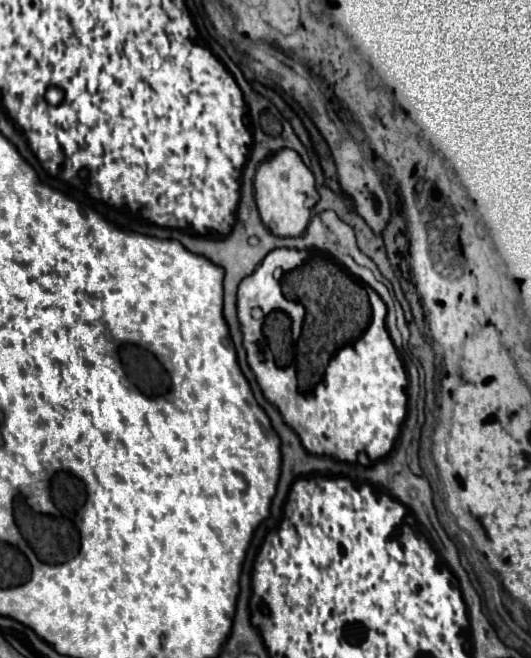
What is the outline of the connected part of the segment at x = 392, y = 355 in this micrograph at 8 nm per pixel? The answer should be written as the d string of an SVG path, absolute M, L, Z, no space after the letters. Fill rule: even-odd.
M275 248L265 256L261 266L240 283L237 291L237 316L243 328L243 346L247 350L249 366L257 376L265 398L279 408L283 420L299 434L301 444L311 454L331 456L343 462L359 462L363 454L367 454L371 462L383 460L393 450L401 426L407 418L407 374L385 328L385 302L371 288L365 288L369 304L373 308L373 320L369 328L363 332L361 338L357 338L355 344L347 344L337 352L337 356L325 368L321 382L313 388L311 394L301 394L293 368L277 368L273 360L265 360L265 356L269 354L263 350L261 344L263 318L255 314L283 310L292 321L292 339L296 341L299 338L301 317L303 325L305 308L302 304L287 300L283 296L279 282L273 278L273 272L275 268L281 268L283 272L295 270L305 260L305 250ZM257 307L261 310L257 310Z

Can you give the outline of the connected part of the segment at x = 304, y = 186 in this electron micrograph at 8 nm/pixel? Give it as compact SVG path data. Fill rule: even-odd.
M281 150L265 160L255 174L255 202L263 224L283 238L301 236L311 220L311 210L319 202L319 192L315 188L315 178L311 170L303 164L295 150Z

